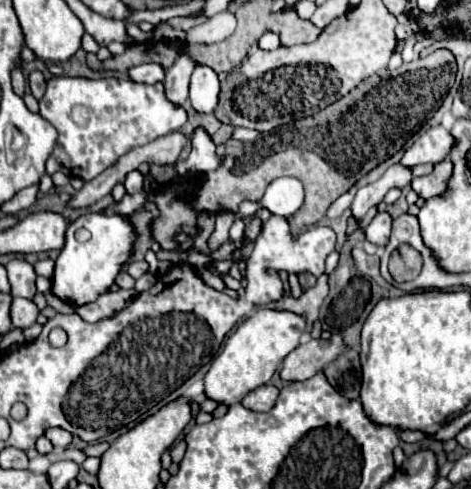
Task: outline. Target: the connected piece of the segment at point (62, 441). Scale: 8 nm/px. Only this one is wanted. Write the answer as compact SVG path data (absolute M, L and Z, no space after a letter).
M47 428L45 436L53 442L55 448L67 448L71 444L71 440L73 440L73 436L63 428Z

